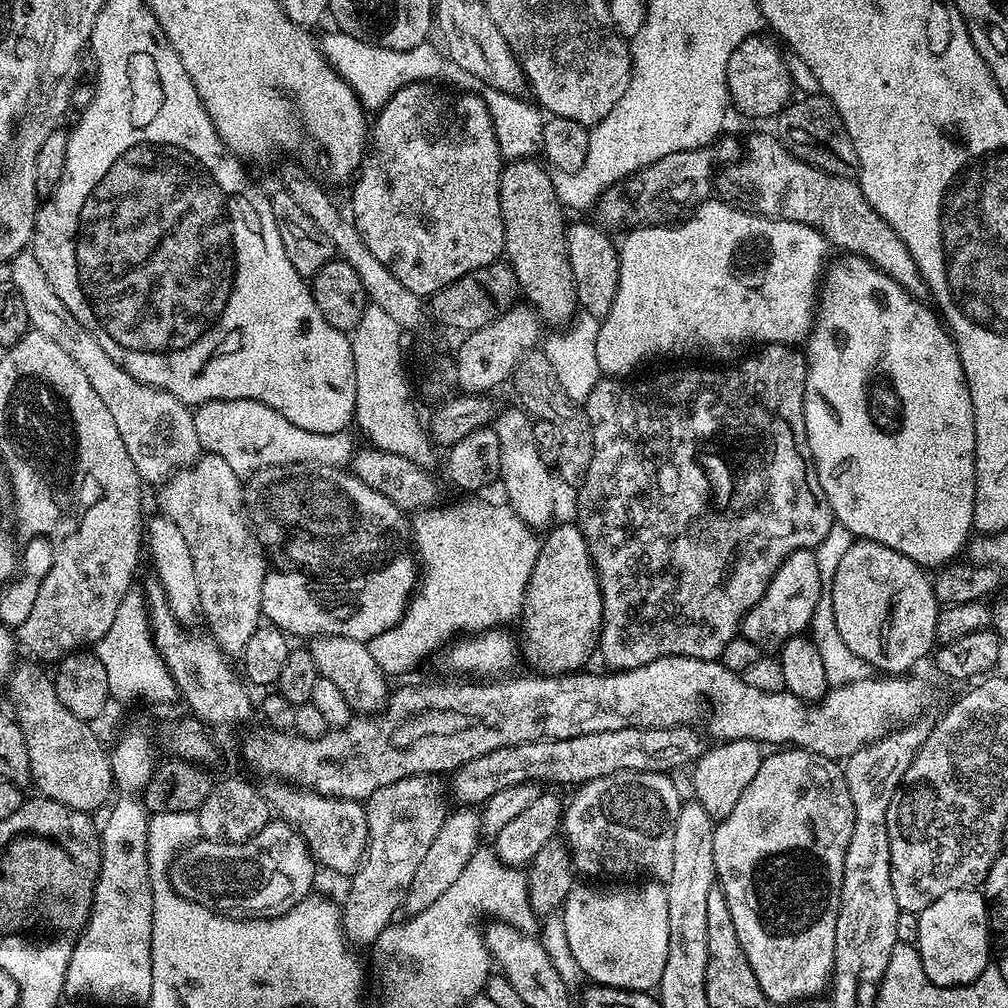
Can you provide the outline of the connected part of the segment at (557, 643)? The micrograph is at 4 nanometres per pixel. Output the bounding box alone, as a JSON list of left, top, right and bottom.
[522,523,602,676]

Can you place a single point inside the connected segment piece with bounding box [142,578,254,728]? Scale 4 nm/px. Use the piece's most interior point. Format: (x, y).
(203, 674)

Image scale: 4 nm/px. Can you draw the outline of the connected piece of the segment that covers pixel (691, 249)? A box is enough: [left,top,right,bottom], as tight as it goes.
[597,198,830,378]

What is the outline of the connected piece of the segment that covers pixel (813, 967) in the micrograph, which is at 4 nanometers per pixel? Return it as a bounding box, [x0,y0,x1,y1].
[712,746,854,1006]

